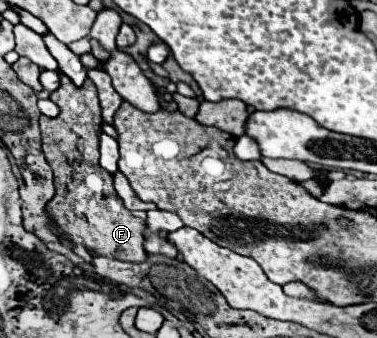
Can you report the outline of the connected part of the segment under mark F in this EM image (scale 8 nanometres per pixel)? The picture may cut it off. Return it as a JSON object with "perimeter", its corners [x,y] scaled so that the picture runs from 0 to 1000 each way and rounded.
{"perimeter":[[[164,222],[164,251],[133,281],[154,311],[159,340],[149,352],[106,346],[111,447],[143,506],[149,577],[127,601],[127,630],[143,660],[186,695],[223,707],[228,737],[244,754],[308,760],[318,772],[377,778],[382,743],[382,642],[377,624],[340,624],[324,589],[302,565],[297,518],[260,488],[260,393],[271,370],[265,305],[249,246],[233,234],[218,263]]]}

